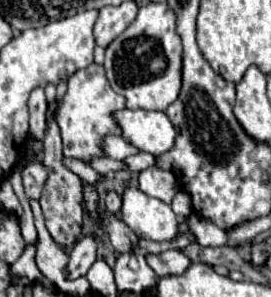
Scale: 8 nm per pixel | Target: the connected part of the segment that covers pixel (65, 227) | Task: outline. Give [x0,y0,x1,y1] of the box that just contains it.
[40,103,82,247]

